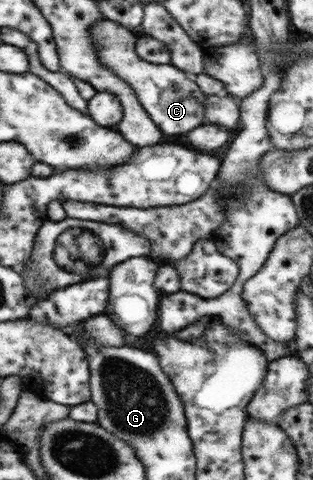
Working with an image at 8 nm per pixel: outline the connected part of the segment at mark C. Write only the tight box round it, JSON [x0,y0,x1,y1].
[90,19,206,135]

